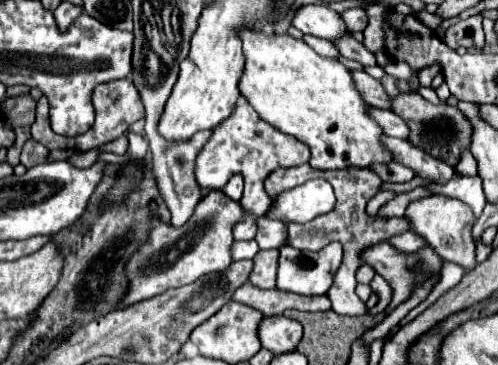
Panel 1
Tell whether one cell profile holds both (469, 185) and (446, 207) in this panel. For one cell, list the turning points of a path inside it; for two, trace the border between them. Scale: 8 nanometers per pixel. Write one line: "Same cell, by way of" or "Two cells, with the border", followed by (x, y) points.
Two cells, with the border (433, 194), (443, 194), (462, 200), (462, 202), (465, 202), (472, 208), (477, 217)

